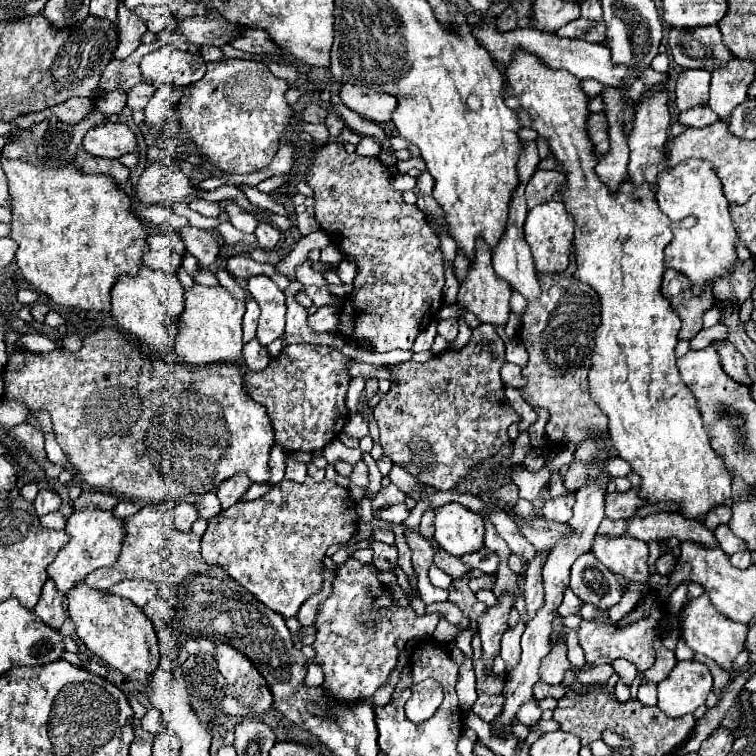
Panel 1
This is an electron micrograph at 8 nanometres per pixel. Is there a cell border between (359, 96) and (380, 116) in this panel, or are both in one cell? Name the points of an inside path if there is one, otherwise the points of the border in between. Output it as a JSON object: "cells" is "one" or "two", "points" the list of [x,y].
{"cells":"one","points":[[363,103]]}

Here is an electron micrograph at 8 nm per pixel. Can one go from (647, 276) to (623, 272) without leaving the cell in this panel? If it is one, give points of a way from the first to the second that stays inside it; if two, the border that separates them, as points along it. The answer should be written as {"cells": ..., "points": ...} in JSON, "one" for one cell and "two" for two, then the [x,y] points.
{"cells":"one","points":[[636,271]]}

